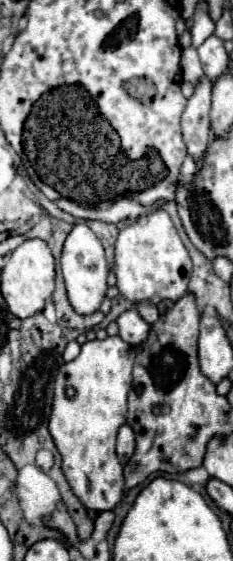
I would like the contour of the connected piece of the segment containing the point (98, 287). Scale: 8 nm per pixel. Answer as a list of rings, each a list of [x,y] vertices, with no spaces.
[[[77,222],[73,226],[73,230],[69,232],[69,236],[67,236],[65,244],[63,244],[61,270],[63,270],[63,278],[65,278],[65,286],[67,286],[71,306],[79,314],[91,314],[91,312],[99,310],[101,300],[105,298],[105,292],[107,292],[109,268],[107,268],[103,246],[101,246],[99,238],[91,232],[91,228],[87,224]]]

